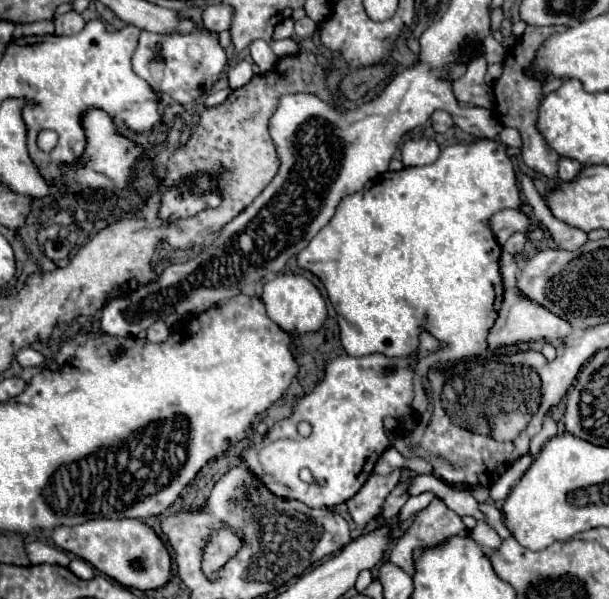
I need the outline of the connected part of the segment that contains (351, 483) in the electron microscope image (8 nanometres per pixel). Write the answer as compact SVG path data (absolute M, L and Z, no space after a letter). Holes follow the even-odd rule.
M342 355L326 363L322 371L322 379L316 383L314 391L298 397L292 415L288 419L282 419L274 423L274 427L266 433L262 447L248 447L242 451L242 461L246 463L246 469L252 471L254 479L268 487L268 491L280 499L294 499L310 509L320 507L336 507L344 501L348 501L352 495L358 493L358 489L366 483L366 479L372 475L372 469L378 461L378 457L390 447L386 443L386 431L382 425L384 417L408 417L410 415L410 403L412 403L412 369L408 359L388 359L376 355L366 357L350 357ZM300 421L308 421L312 425L310 437L300 437L296 431L296 425ZM308 467L316 479L324 479L326 485L310 485L300 479L300 469Z

